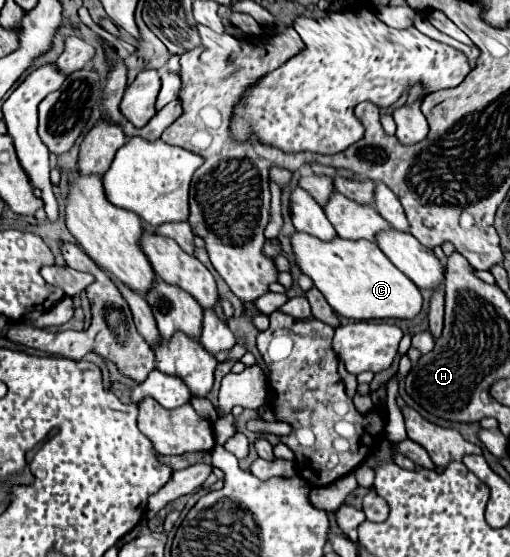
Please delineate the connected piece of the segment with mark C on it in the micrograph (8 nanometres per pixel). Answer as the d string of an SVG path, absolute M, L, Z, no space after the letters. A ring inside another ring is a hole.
M296 232L292 236L296 264L314 280L336 314L350 320L412 320L422 312L424 298L416 284L402 274L370 240L334 238L322 242L310 234Z

